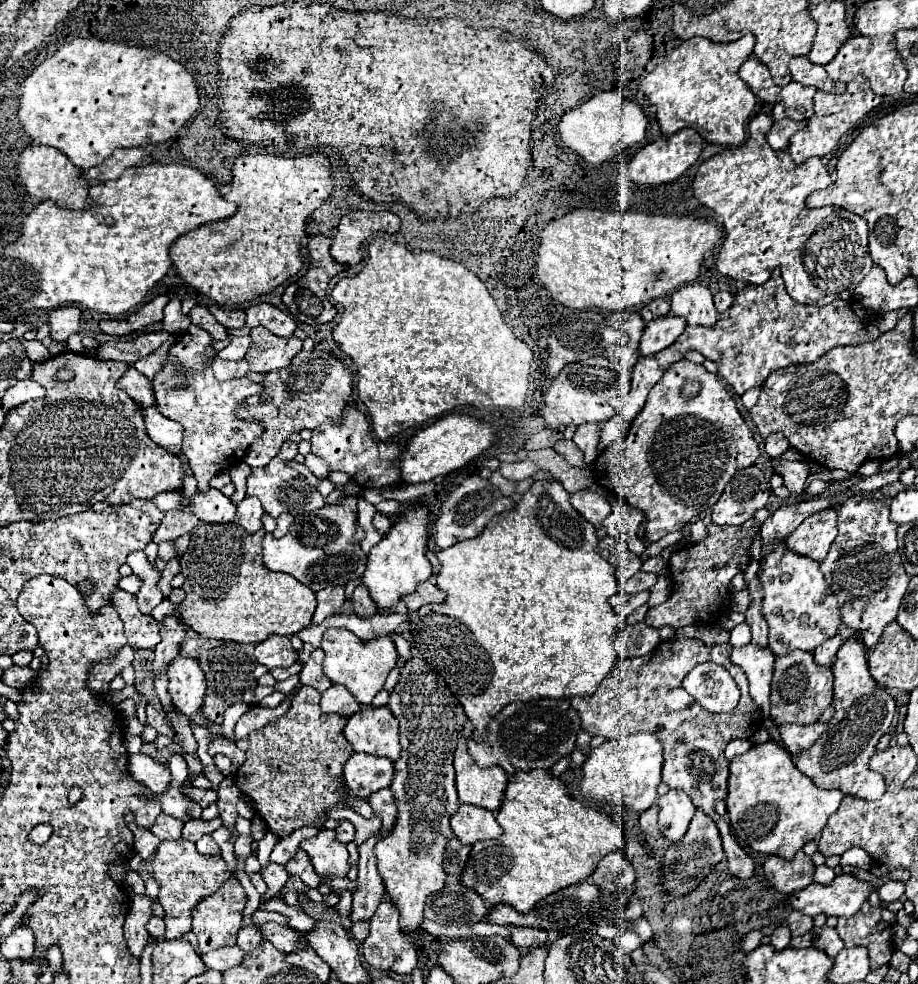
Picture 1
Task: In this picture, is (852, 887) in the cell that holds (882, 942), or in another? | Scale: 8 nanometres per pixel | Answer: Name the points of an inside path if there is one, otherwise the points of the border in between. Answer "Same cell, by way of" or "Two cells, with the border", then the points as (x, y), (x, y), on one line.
Two cells, with the border (838, 918), (857, 915), (858, 910), (866, 902), (868, 902)

